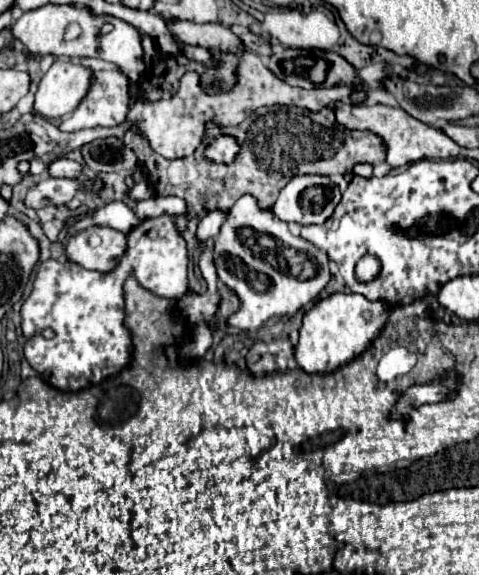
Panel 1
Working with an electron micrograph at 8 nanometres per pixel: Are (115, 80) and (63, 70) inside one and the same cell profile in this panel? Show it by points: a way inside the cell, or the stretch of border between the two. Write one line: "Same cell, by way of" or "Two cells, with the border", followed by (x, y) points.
Two cells, with the border (58, 122), (61, 118), (72, 114), (72, 111), (78, 107), (80, 101), (86, 96), (92, 84), (93, 73)

